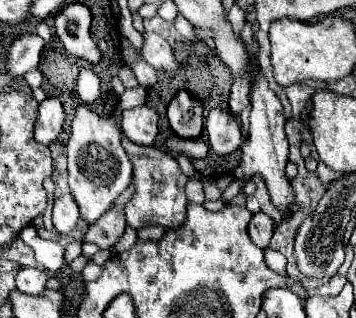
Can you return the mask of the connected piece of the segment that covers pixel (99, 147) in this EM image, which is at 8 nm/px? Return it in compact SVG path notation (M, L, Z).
M80 106L72 120L68 150L68 184L78 202L80 216L94 222L104 214L132 180L132 164L122 148L122 126L116 116L98 116L88 106Z

